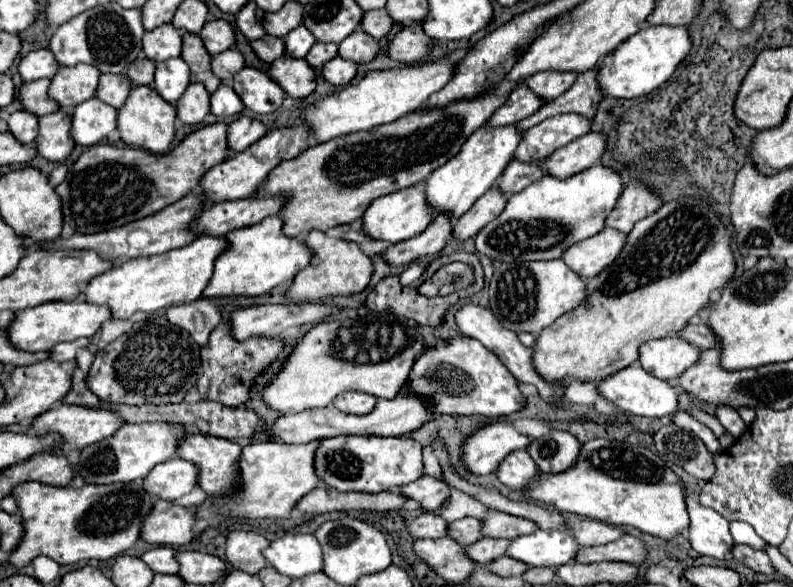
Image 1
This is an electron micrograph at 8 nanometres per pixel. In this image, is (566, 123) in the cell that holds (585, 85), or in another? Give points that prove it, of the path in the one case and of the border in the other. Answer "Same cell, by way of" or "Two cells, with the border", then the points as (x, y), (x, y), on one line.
Two cells, with the border (523, 133), (532, 128), (532, 126), (540, 124), (540, 122), (558, 114), (574, 113), (591, 120)

